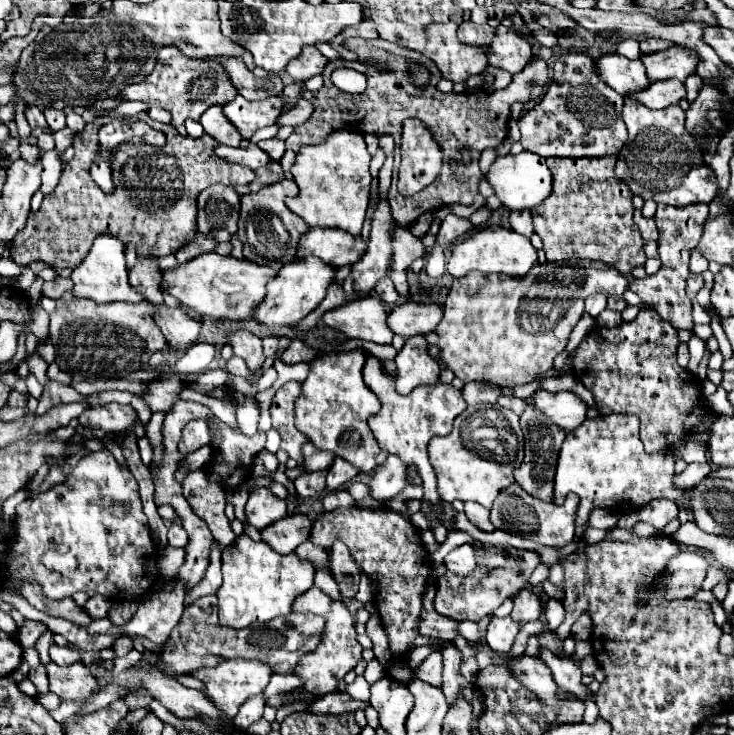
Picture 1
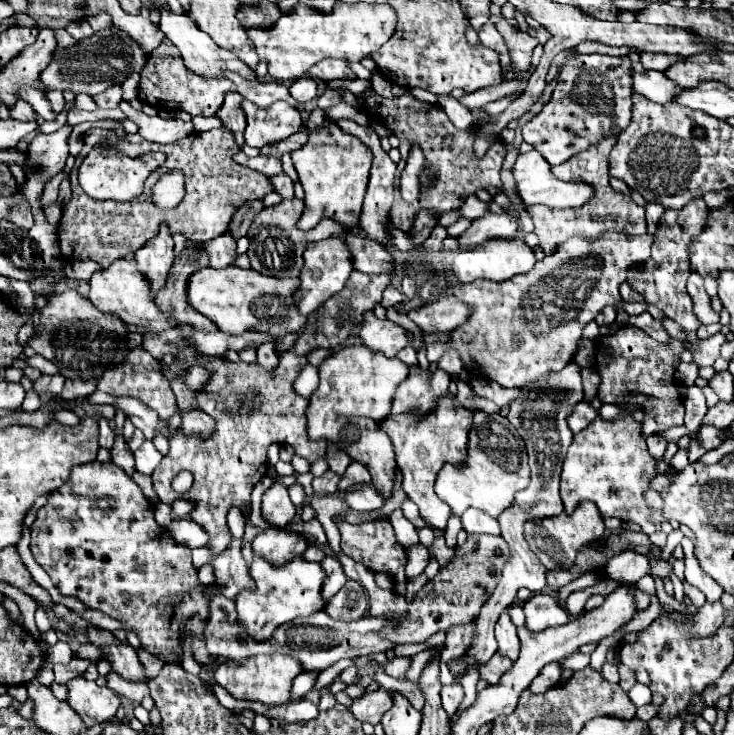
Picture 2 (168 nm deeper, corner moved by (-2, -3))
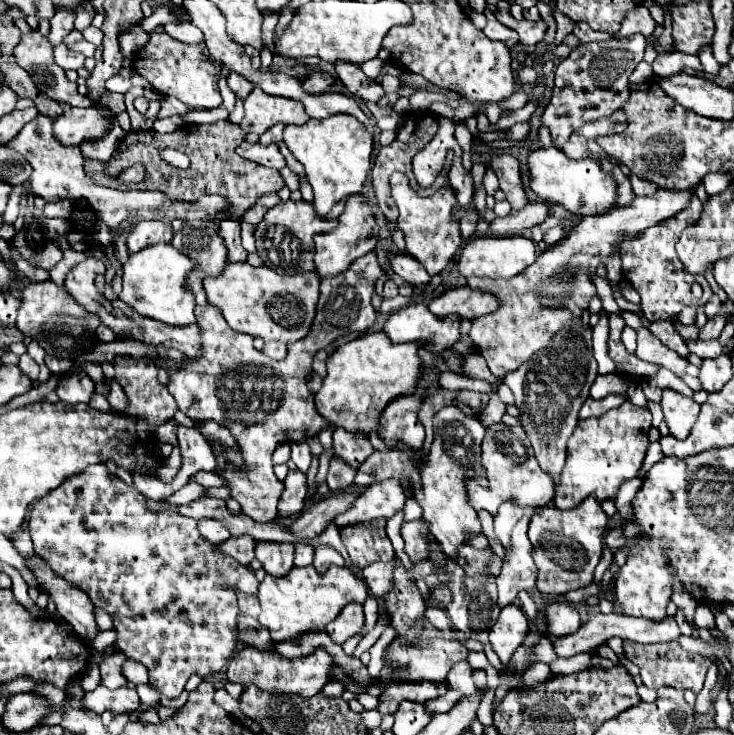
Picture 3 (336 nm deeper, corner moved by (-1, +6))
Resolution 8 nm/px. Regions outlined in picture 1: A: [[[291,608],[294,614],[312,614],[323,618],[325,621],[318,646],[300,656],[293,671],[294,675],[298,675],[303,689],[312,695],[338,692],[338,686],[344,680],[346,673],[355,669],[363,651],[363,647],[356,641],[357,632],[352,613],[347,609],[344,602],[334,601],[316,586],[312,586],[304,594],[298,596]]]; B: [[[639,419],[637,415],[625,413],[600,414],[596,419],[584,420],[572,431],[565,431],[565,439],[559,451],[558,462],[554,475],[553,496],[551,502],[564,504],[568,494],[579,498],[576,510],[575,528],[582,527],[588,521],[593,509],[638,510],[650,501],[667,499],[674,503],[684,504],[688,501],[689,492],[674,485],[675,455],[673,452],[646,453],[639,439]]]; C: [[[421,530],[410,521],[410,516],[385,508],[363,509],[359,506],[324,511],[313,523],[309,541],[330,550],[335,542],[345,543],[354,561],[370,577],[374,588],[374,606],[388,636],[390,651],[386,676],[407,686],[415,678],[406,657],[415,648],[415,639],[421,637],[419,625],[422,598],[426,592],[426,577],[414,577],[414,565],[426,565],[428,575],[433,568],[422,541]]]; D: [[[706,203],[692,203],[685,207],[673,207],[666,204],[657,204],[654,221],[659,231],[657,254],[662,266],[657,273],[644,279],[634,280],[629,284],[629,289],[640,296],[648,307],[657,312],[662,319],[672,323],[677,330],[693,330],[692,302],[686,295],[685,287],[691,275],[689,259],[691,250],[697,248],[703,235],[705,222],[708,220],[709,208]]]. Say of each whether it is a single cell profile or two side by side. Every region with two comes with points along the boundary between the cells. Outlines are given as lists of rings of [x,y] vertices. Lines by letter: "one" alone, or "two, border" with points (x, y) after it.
A: one
B: one
C: one
D: one

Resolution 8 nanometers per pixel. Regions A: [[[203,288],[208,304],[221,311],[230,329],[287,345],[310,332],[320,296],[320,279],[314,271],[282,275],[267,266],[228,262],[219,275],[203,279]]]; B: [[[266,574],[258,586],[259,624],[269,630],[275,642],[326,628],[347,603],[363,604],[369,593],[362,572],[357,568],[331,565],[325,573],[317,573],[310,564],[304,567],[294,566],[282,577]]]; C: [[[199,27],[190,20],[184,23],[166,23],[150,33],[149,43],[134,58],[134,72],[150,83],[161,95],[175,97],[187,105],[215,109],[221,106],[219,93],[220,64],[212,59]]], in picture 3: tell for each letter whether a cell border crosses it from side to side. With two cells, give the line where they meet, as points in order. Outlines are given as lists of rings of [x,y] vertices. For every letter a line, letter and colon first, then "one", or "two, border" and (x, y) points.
A: one
B: one
C: two, border (163, 26), (166, 32), (183, 42), (191, 44), (203, 43)

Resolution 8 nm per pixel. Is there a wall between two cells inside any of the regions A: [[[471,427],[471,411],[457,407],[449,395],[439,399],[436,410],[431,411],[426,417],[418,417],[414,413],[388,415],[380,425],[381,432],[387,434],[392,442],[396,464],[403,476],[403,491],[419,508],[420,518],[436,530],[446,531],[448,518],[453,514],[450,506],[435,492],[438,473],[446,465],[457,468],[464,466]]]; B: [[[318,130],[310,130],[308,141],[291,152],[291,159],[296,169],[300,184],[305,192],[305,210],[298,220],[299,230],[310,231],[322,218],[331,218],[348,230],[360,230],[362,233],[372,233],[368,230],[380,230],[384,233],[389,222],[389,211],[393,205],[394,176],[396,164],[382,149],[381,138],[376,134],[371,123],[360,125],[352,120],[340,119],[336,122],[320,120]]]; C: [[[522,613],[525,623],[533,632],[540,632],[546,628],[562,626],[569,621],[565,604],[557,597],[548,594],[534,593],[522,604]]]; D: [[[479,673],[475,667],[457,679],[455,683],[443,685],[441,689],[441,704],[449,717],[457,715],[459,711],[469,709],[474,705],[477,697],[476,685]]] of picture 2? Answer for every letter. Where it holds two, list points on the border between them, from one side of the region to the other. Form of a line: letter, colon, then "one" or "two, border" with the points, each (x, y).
A: one
B: two, border (334, 122), (344, 131), (355, 135), (372, 155), (358, 227)
C: one
D: two, border (456, 681), (462, 688), (462, 700), (458, 707), (459, 710)

